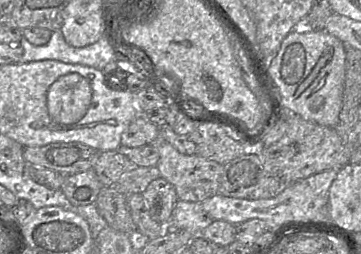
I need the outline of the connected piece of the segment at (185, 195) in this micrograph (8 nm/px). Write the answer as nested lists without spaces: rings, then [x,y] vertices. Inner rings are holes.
[[[160,130],[158,137],[150,144],[154,144],[159,152],[159,160],[156,167],[160,172],[160,176],[173,185],[178,200],[201,203],[215,194],[218,194],[218,187],[224,164],[205,159],[196,154],[185,155],[178,152],[160,136]]]

